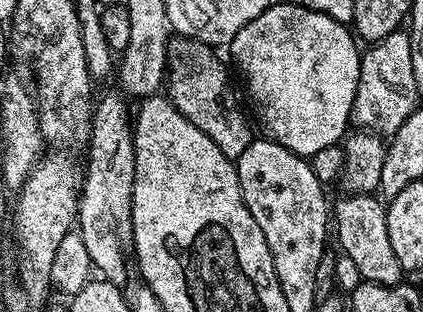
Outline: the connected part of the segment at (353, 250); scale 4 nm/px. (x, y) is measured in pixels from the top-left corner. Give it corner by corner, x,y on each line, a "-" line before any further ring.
374,194
349,195
333,203
333,231
339,234
338,250
347,254
349,262
355,266
360,280
381,285
397,285
404,282
405,272
393,245
389,242
386,206

